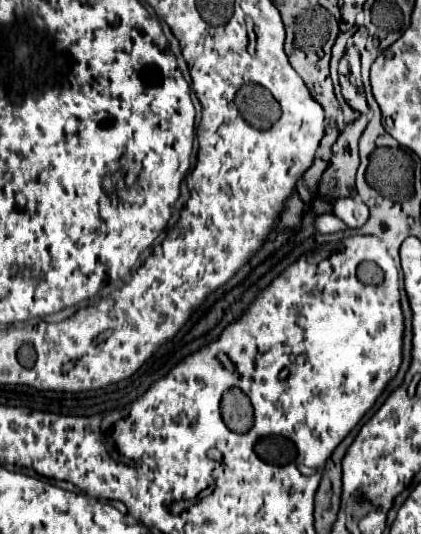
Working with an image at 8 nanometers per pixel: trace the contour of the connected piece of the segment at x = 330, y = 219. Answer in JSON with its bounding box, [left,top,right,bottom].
[316,213,348,233]

